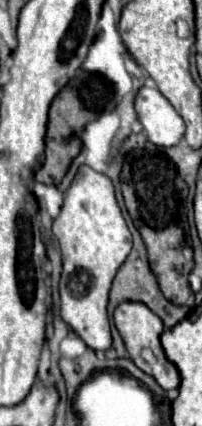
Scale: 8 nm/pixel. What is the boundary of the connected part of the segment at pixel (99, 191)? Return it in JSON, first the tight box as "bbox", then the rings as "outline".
{"bbox":[53,166,131,352],"outline":[[[81,166],[69,190],[61,214],[53,220],[53,234],[59,240],[63,256],[61,274],[61,316],[91,348],[107,352],[111,348],[111,324],[107,314],[111,282],[121,262],[131,250],[131,232],[121,216],[113,182],[89,166]]]}

